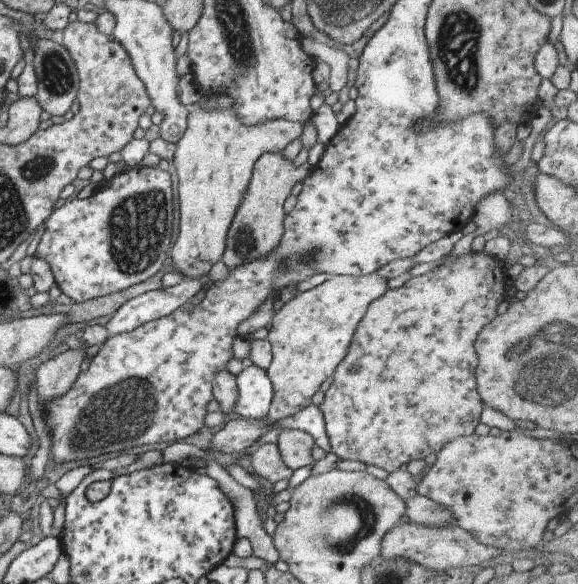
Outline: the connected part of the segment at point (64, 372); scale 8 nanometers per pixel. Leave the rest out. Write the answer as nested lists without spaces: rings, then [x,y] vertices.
[[[82,340],[80,344],[81,350],[59,347],[52,358],[43,360],[35,368],[37,404],[46,404],[70,390],[72,382],[80,372],[79,364],[82,363],[88,348]]]

